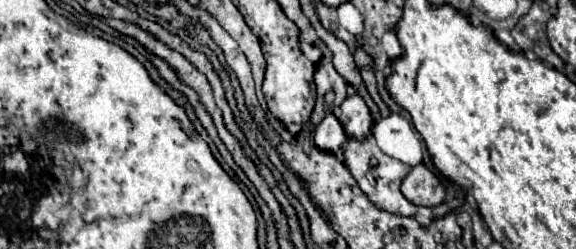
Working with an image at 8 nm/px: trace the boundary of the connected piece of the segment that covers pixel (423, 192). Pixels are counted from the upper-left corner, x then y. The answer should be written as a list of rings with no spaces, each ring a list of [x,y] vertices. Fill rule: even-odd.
[[[420,163],[420,165],[412,167],[412,171],[404,177],[402,193],[414,205],[434,207],[444,201],[446,187],[434,171],[430,171],[424,163]]]

